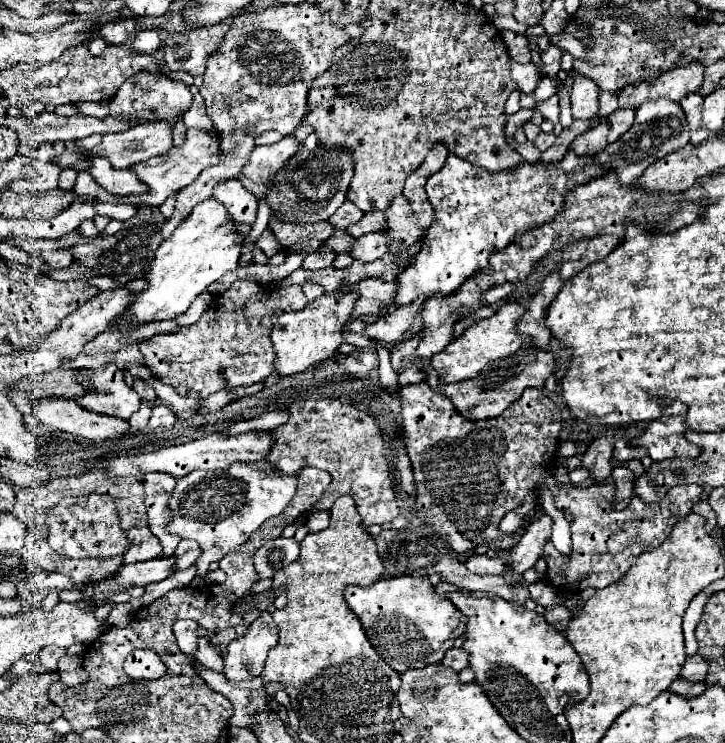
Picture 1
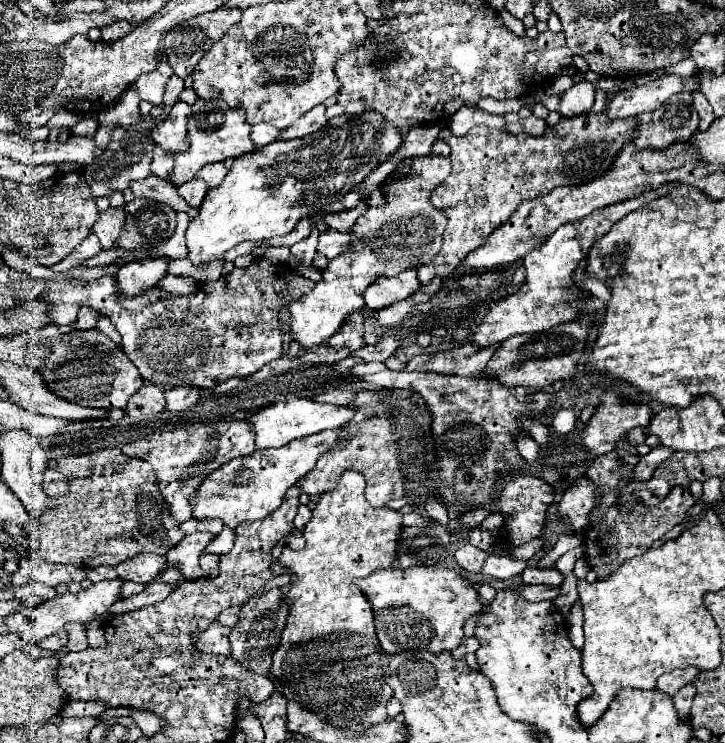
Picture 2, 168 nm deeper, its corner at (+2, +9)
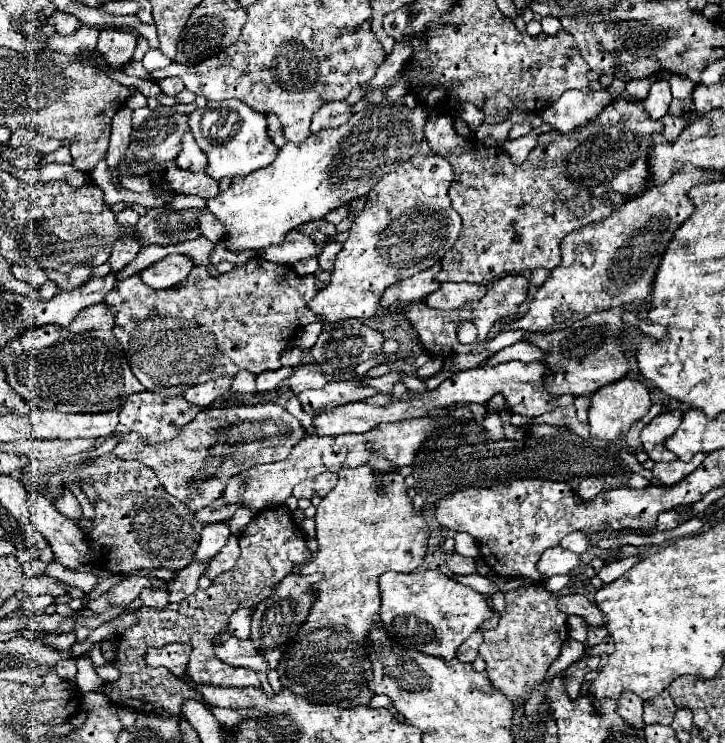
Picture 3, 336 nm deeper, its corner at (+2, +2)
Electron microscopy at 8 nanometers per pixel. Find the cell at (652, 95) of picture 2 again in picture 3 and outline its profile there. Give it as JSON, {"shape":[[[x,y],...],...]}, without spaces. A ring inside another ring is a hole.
{"shape":[[[655,81],[649,95],[641,101],[643,107],[645,107],[645,113],[651,117],[651,119],[661,119],[667,109],[669,109],[669,103],[671,103],[671,87],[667,81]]]}

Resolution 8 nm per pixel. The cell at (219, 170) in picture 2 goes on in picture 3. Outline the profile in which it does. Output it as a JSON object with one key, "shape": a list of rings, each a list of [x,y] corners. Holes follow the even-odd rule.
{"shape":[[[175,163],[165,165],[165,181],[173,193],[185,193],[185,195],[199,195],[203,199],[217,197],[219,181],[215,181],[209,175],[193,173],[187,169],[179,169]]]}

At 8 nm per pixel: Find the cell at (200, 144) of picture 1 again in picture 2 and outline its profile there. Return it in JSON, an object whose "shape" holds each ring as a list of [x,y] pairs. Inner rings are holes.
{"shape":[[[197,100],[193,104],[193,114],[189,120],[189,138],[191,138],[191,148],[183,154],[171,154],[175,160],[175,172],[173,172],[173,184],[179,186],[207,166],[215,162],[223,162],[227,158],[239,158],[247,152],[255,150],[255,144],[251,140],[251,126],[247,124],[245,112],[231,110],[225,100]]]}

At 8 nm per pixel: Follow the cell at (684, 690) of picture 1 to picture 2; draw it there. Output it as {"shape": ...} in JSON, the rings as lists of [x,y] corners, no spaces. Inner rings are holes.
{"shape":[[[685,684],[685,686],[683,686],[683,688],[673,696],[673,704],[675,704],[677,714],[679,714],[681,720],[689,716],[693,696],[695,696],[695,686],[693,686],[693,684]]]}

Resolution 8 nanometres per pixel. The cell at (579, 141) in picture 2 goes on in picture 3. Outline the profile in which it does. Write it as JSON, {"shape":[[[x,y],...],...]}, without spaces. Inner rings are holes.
{"shape":[[[613,101],[611,105],[607,105],[607,111],[623,111],[627,113],[627,119],[605,123],[605,119],[597,117],[591,123],[577,127],[575,133],[569,135],[561,135],[559,131],[539,135],[537,145],[521,165],[515,165],[509,153],[501,147],[487,147],[473,137],[459,135],[453,129],[453,117],[449,113],[433,113],[429,117],[425,125],[425,137],[433,153],[439,153],[453,165],[455,179],[449,187],[449,199],[453,203],[453,209],[463,219],[463,227],[455,245],[443,257],[443,267],[437,275],[439,283],[489,283],[513,271],[527,273],[537,267],[553,269],[561,261],[559,243],[567,233],[607,217],[611,211],[615,211],[615,207],[619,207],[619,203],[625,203],[625,195],[645,189],[649,175],[645,157],[651,145],[651,135],[661,131],[661,123],[647,119],[647,113],[643,111],[643,105],[639,101],[627,101],[627,105],[623,101]]]}

